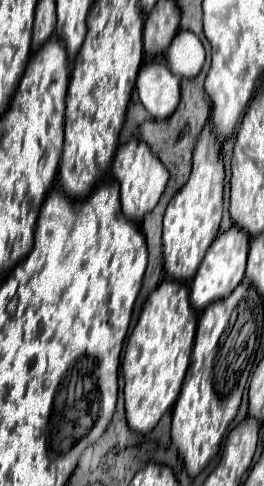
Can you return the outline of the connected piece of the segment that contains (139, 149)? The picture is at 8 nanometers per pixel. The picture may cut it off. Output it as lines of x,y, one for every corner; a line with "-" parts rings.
127,142
118,148
114,162
112,162
112,174
120,182
120,204
122,214
132,222
142,222
142,218
158,204
166,182
168,182
168,170
162,166
158,156
152,152
152,148
145,142

